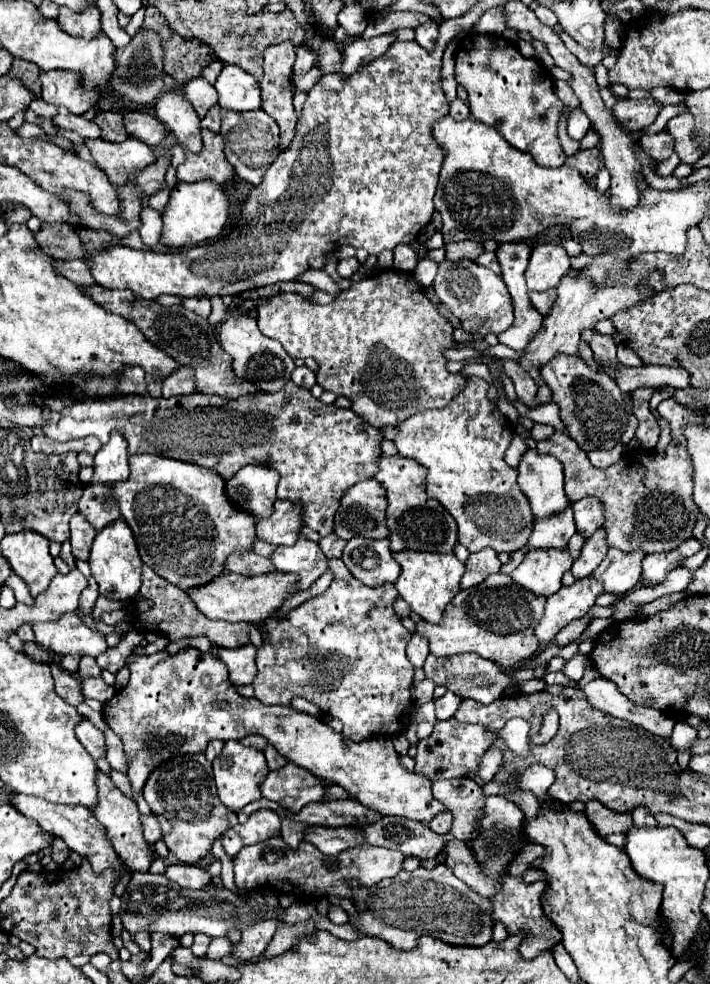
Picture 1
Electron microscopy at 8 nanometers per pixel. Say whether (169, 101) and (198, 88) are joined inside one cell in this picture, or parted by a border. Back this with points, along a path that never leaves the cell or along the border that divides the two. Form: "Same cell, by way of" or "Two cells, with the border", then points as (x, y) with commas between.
Two cells, with the border (180, 90), (182, 91), (183, 97), (186, 98), (186, 100), (188, 100), (190, 104), (192, 104), (193, 109), (196, 111), (196, 114), (201, 119)

